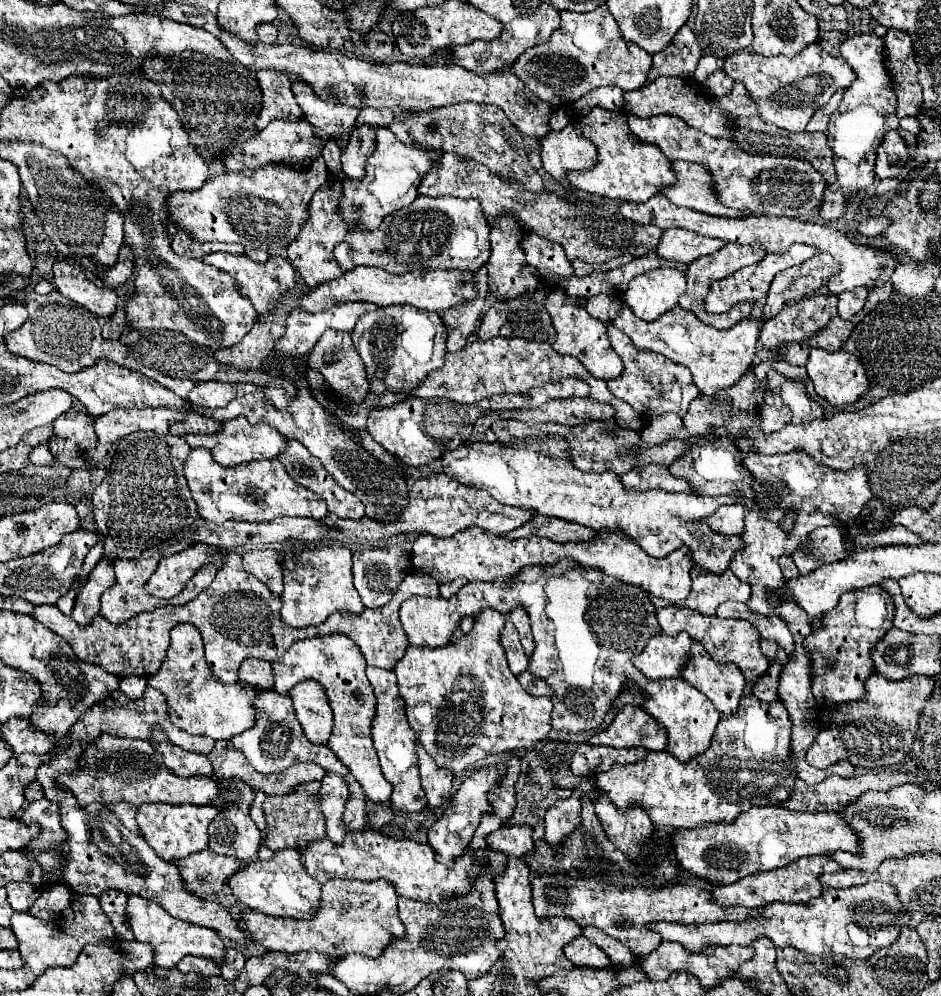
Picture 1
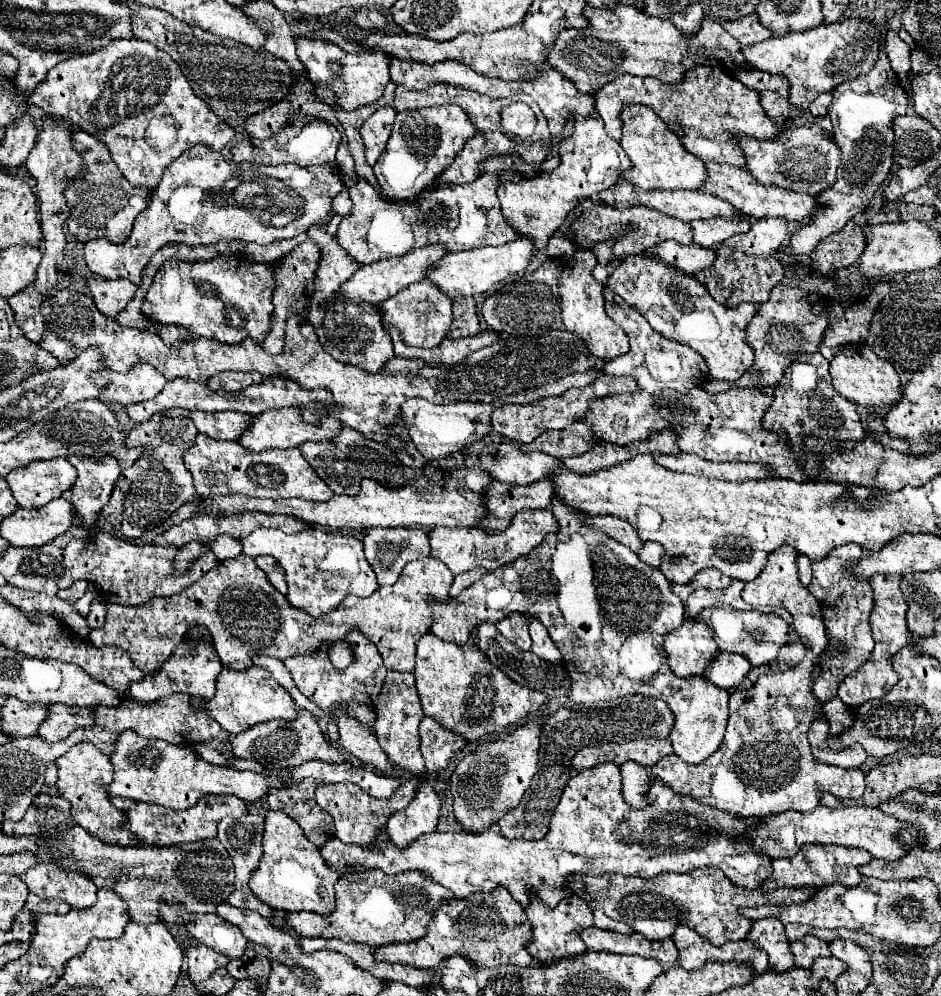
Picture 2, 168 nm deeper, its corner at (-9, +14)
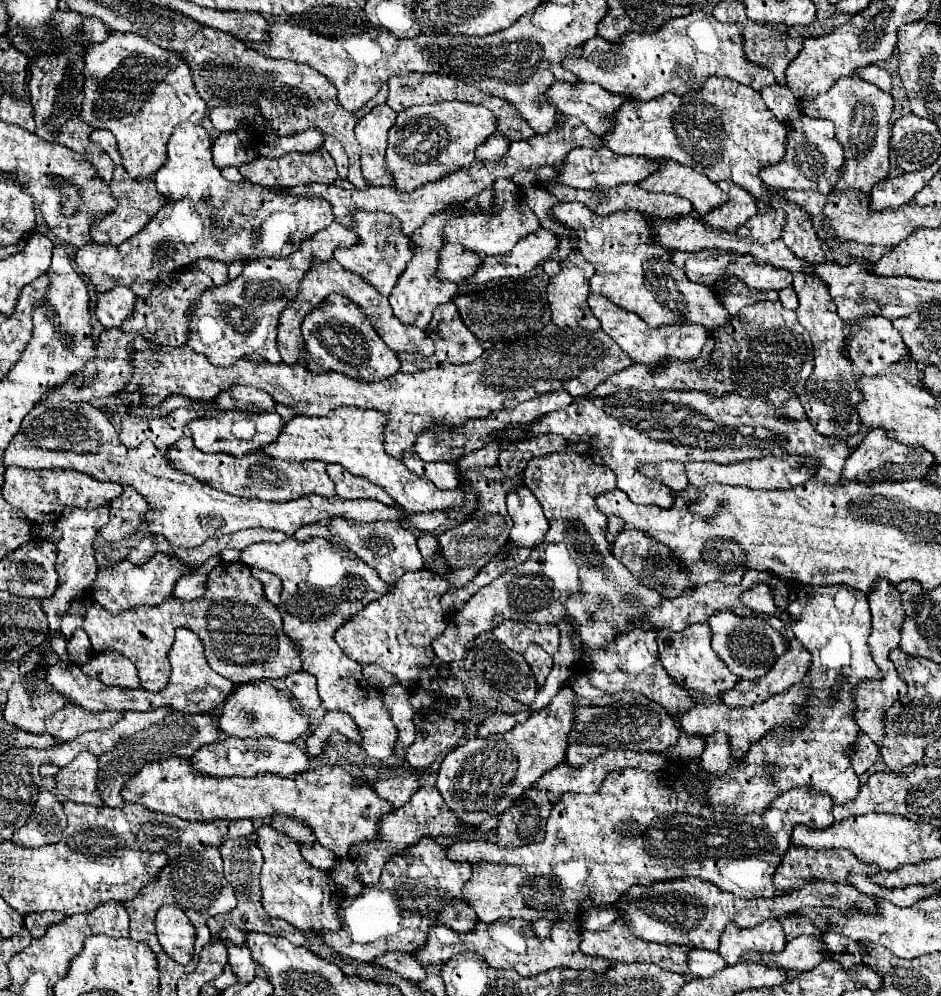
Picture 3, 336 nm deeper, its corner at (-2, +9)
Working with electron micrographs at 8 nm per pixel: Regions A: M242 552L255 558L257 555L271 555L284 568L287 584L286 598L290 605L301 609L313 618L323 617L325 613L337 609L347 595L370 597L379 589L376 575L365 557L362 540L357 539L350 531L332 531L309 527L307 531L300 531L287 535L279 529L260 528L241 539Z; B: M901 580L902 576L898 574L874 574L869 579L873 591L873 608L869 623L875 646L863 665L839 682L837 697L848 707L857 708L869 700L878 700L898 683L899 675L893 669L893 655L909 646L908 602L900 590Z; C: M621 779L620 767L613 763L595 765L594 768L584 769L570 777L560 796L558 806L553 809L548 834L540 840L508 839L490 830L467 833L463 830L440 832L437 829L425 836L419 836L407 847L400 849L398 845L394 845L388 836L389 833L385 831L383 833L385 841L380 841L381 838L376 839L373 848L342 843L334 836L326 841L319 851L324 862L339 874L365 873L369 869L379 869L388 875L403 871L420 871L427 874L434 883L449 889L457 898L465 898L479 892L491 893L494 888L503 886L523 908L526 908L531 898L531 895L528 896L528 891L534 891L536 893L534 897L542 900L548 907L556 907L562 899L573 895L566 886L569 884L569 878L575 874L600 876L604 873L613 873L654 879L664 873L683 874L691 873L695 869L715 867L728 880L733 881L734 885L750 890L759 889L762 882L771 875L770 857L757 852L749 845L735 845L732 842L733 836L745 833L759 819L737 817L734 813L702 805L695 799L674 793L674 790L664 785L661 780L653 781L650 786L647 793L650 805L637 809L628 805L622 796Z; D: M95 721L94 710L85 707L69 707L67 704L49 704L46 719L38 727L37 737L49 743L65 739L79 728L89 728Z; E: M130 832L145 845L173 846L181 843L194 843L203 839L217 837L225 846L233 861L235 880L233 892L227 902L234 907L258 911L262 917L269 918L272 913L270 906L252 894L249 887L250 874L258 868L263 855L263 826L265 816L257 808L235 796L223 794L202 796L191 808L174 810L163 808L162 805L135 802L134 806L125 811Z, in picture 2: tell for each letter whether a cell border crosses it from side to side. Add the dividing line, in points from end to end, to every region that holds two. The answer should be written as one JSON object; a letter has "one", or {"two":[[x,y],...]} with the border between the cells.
{"A":"one","B":"one","C":"one","D":"one","E":{"two":[[251,808],[242,816],[236,818],[225,816],[216,826],[217,836]]}}

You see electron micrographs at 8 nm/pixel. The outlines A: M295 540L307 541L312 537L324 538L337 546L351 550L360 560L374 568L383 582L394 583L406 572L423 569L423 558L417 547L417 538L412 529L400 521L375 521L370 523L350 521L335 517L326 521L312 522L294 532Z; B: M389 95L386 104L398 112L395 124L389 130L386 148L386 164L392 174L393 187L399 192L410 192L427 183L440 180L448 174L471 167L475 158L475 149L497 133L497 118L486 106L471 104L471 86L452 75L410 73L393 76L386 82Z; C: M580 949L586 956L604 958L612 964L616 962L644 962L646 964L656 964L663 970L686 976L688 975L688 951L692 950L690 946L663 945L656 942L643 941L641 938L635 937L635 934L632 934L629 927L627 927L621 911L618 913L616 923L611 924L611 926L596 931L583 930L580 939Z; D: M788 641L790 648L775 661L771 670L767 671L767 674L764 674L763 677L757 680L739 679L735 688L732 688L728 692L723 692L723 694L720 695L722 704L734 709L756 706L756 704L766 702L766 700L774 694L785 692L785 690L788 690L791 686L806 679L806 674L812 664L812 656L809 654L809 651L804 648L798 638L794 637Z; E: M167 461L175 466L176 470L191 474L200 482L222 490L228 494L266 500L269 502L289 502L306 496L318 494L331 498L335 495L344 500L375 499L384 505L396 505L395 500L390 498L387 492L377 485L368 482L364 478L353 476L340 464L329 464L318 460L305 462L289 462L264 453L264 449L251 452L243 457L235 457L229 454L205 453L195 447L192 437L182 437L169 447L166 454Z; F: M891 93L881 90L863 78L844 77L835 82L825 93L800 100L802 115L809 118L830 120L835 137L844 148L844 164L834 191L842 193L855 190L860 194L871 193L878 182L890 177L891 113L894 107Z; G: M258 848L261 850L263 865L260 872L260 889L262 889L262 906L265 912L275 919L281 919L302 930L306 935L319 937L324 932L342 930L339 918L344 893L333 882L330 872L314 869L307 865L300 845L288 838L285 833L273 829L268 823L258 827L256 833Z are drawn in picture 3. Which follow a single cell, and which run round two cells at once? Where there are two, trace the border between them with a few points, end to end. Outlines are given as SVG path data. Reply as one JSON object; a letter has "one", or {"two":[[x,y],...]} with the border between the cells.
{"A":"one","B":{"two":[[470,104],[456,100],[441,100],[428,104],[410,105],[398,113]]},"C":"one","D":"one","E":{"two":[[327,465],[326,473],[334,484],[336,494]]},"F":"one","G":"one"}

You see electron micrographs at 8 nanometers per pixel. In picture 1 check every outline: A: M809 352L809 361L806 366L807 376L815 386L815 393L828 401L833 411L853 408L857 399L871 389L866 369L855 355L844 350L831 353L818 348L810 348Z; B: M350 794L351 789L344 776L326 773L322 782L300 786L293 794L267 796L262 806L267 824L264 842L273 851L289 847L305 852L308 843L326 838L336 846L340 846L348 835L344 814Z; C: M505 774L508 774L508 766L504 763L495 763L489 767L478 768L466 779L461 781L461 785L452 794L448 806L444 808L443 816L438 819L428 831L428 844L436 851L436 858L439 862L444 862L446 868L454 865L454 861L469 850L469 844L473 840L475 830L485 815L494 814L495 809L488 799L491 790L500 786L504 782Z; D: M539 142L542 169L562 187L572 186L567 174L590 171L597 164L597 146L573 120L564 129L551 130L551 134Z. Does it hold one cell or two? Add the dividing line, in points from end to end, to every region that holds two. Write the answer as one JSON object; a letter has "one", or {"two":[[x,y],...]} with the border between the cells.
{"A":"one","B":{"two":[[320,782],[314,798],[317,802],[317,808],[324,819],[326,837]]},"C":"one","D":"one"}

